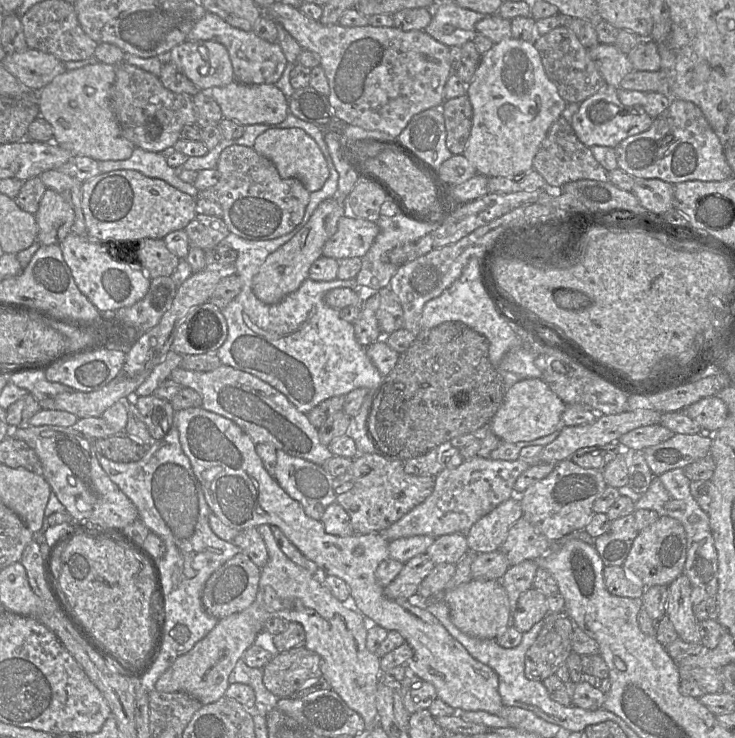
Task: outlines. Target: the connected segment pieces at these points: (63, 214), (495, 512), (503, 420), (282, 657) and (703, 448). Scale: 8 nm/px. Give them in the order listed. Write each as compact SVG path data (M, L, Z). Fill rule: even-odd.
M46 189L34 216L41 245L60 244L71 232L75 220L72 206L52 189Z
M514 495L500 503L475 522L466 534L469 550L477 553L499 550L509 529L522 516L519 496Z
M539 378L522 379L505 394L503 402L491 421L490 430L501 442L531 441L558 430L566 404Z
M305 645L275 653L263 669L265 687L279 698L292 696L322 676L320 656Z
M674 434L670 439L645 448L646 462L654 477L710 455L712 434Z

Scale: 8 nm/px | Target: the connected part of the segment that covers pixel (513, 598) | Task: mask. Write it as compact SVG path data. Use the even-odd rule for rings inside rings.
M526 560L514 566L510 566L510 568L506 571L506 573L501 578L502 586L504 587L511 611L511 619L512 614L516 610L517 602L522 593L533 587L533 581L537 572L539 565L536 560Z

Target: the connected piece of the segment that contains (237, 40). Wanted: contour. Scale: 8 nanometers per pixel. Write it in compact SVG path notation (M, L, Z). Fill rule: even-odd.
M207 12L191 29L186 41L210 40L226 47L233 67L234 81L253 84L275 84L288 63L278 42L270 43L252 31L235 28L216 14Z

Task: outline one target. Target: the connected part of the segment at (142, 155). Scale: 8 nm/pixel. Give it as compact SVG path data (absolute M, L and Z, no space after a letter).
M135 147L132 155L126 160L99 161L101 173L108 173L115 170L135 170L147 177L164 180L176 189L197 198L198 190L194 184L181 180L175 168L170 167L164 153L146 151Z

